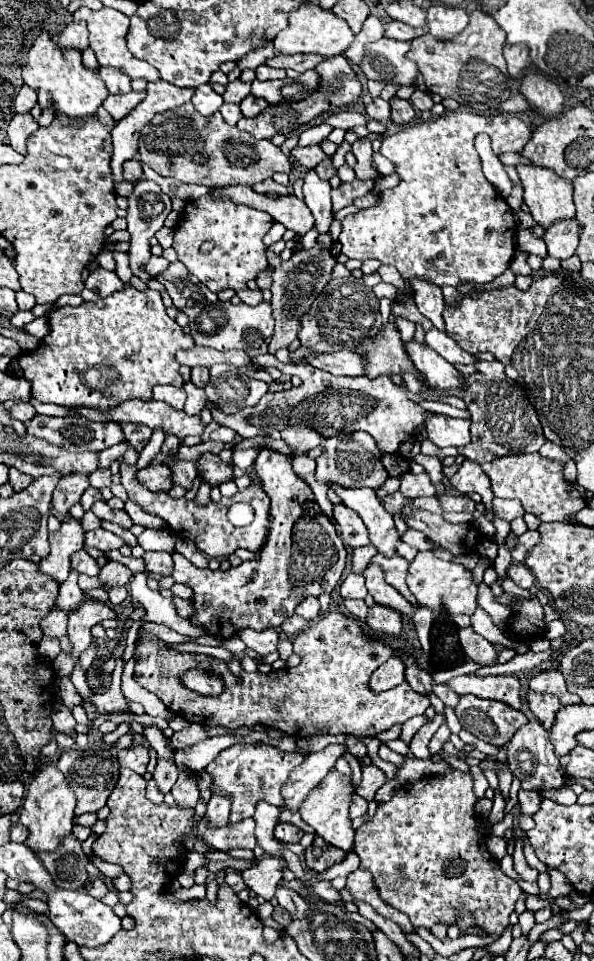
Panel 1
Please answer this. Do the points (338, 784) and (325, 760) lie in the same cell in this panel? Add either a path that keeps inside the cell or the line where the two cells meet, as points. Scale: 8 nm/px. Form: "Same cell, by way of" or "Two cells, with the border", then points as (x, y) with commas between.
Two cells, with the border (298, 812), (303, 800), (307, 798), (311, 790), (316, 788), (321, 783), (321, 780), (326, 778), (327, 774), (334, 769)

